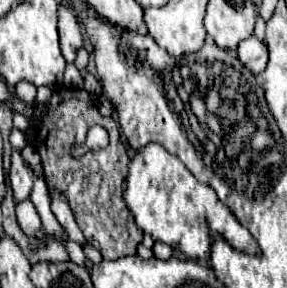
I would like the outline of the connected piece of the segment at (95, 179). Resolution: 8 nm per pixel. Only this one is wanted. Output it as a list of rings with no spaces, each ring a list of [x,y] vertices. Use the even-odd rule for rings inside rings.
[[[61,87],[53,93],[47,105],[47,115],[39,129],[39,143],[45,147],[45,151],[39,153],[47,185],[59,189],[67,197],[87,243],[101,251],[103,259],[109,261],[135,255],[137,245],[143,239],[143,231],[135,225],[135,219],[123,201],[123,185],[129,173],[129,157],[125,145],[121,143],[117,123],[113,119],[105,119],[99,113],[87,91]],[[91,125],[101,125],[107,129],[109,145],[105,149],[87,151],[81,159],[73,159],[69,155],[71,145],[83,145]]]

